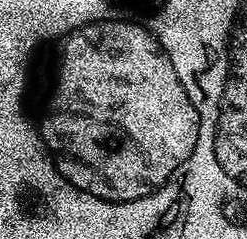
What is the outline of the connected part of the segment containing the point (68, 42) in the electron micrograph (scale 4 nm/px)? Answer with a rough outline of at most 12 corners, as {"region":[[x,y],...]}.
{"region":[[116,16],[68,34],[44,146],[142,202],[200,145],[161,43]]}

